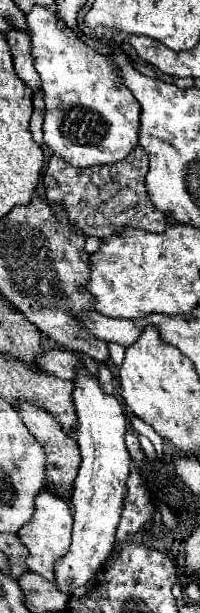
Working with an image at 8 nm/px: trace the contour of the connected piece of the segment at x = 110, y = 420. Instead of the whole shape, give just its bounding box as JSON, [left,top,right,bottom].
[55,367,131,593]

